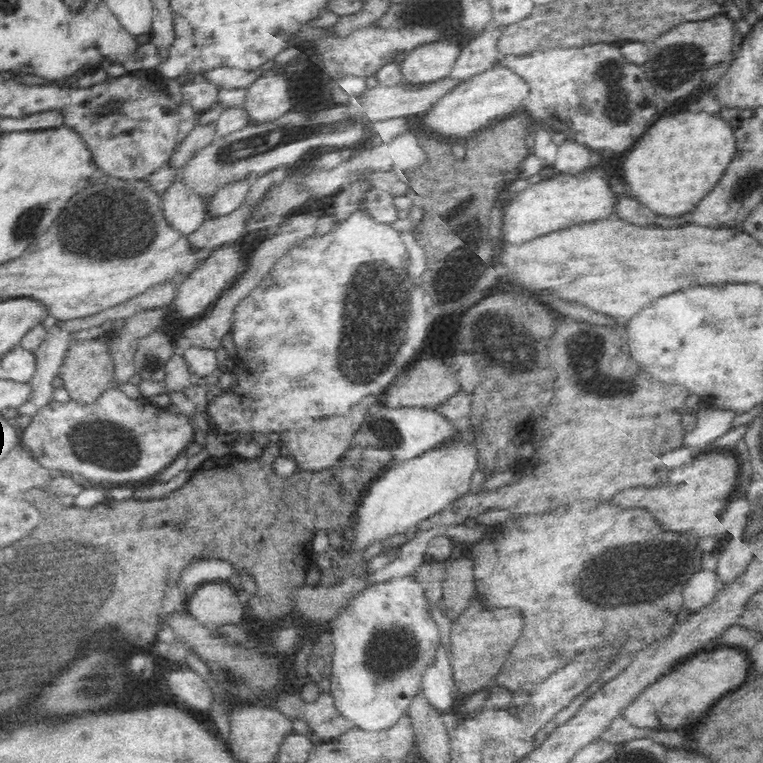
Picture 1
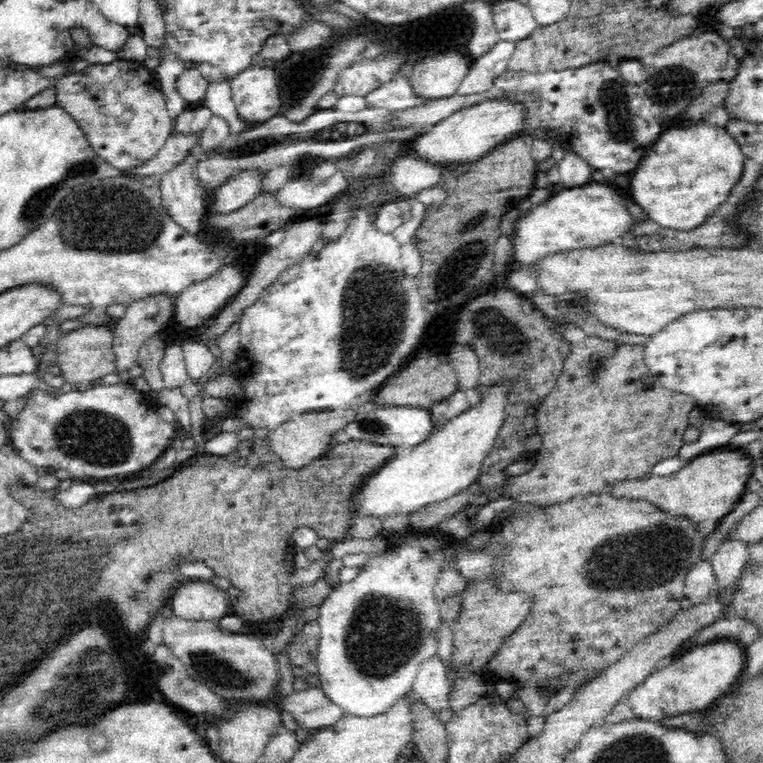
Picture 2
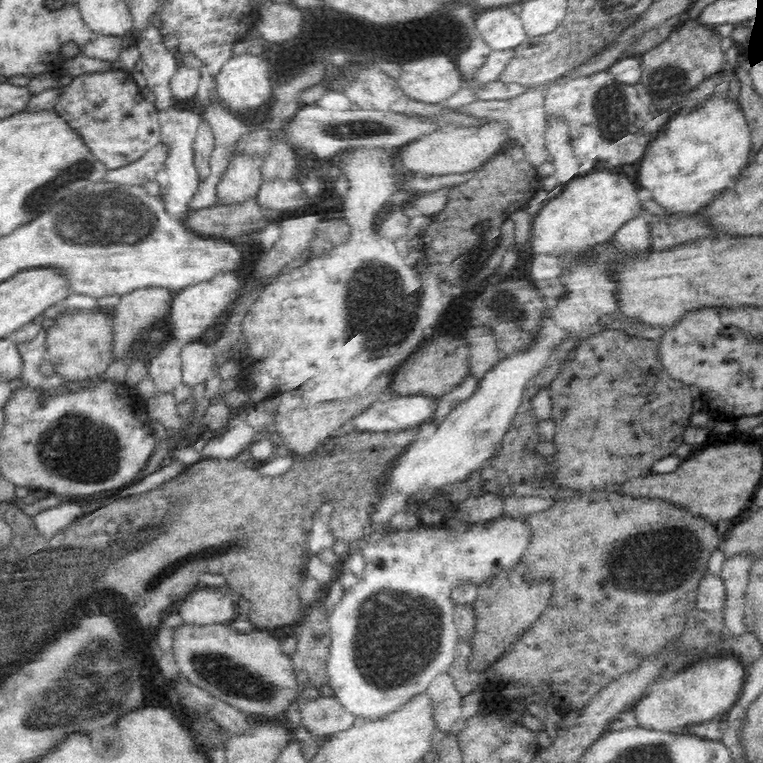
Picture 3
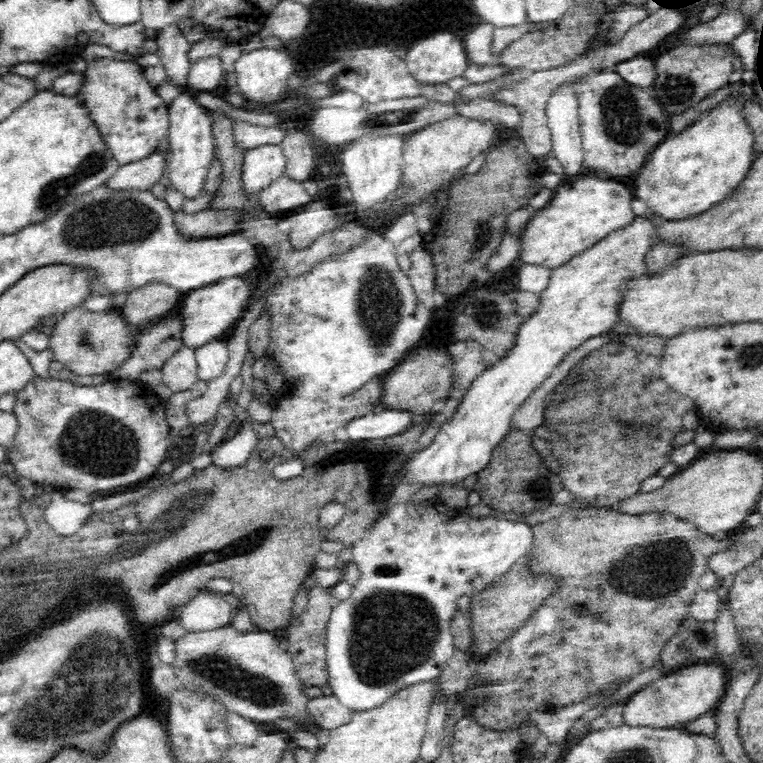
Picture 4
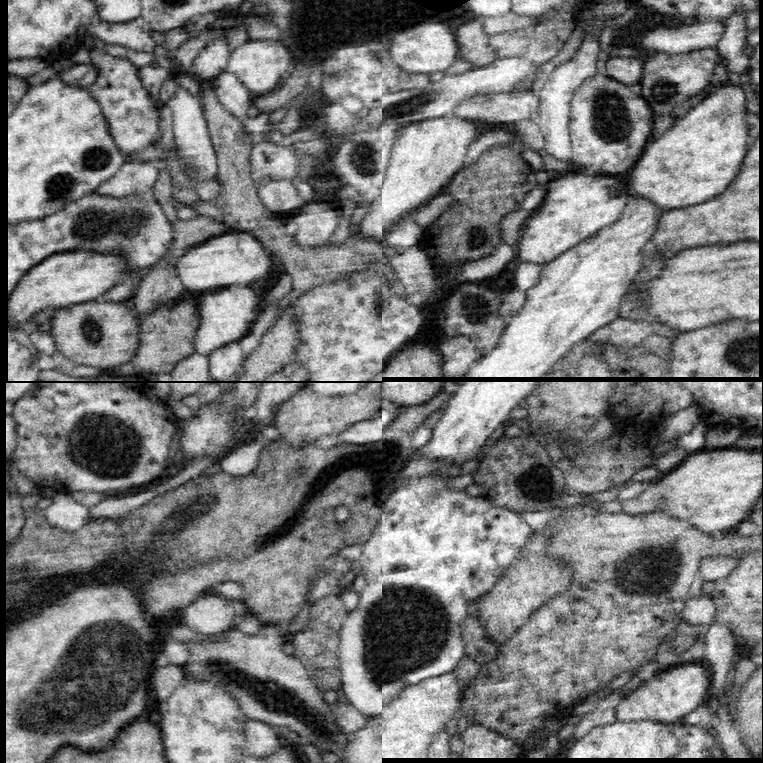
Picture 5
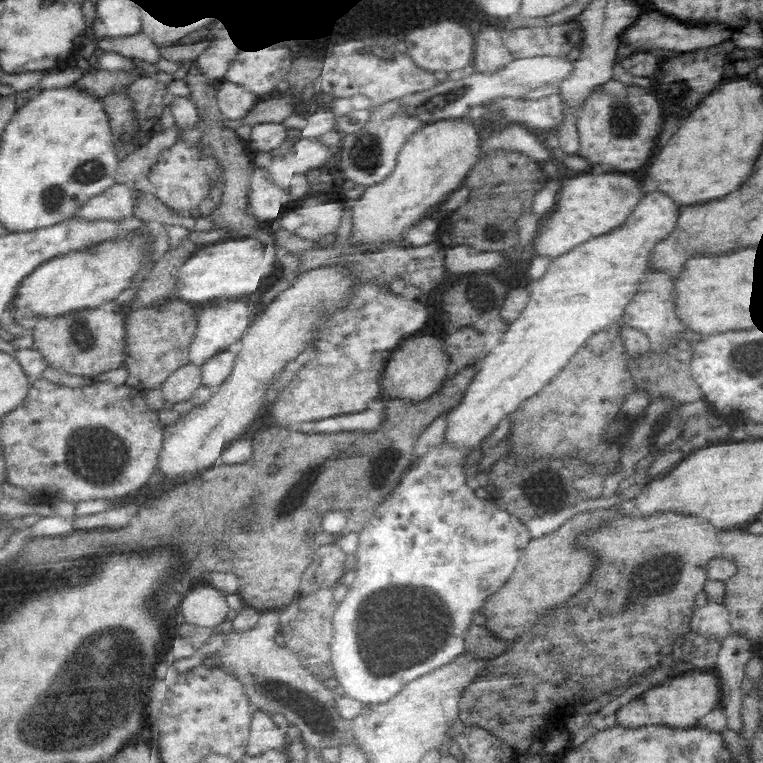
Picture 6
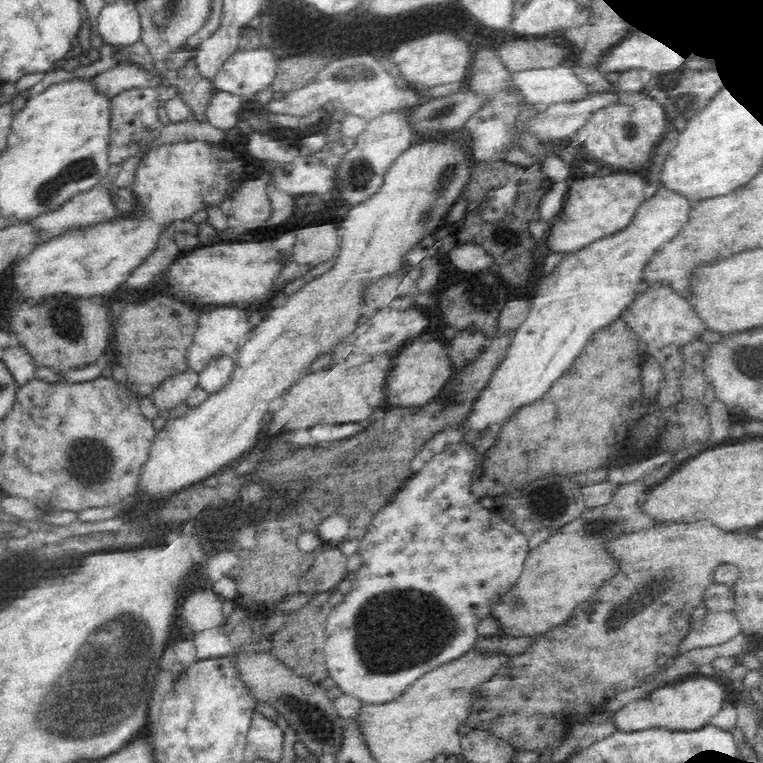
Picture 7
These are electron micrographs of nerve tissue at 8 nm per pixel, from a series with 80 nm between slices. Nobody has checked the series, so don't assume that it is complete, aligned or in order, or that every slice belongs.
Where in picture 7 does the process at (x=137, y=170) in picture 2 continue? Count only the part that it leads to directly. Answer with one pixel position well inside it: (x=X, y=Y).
(x=95, y=206)

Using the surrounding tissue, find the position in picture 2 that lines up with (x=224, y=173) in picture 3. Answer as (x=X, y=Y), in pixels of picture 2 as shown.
(x=233, y=178)

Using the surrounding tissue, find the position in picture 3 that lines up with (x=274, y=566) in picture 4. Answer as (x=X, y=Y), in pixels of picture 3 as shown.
(x=271, y=562)

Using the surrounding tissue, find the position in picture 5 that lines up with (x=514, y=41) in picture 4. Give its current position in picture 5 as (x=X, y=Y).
(x=503, y=33)

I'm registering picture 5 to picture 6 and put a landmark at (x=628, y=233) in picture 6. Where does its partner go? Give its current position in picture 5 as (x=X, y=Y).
(x=619, y=234)

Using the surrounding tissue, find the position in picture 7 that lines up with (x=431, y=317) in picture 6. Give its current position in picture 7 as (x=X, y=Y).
(x=436, y=322)

